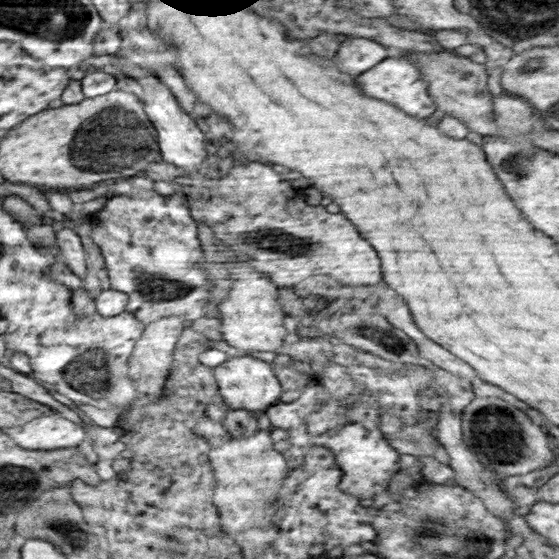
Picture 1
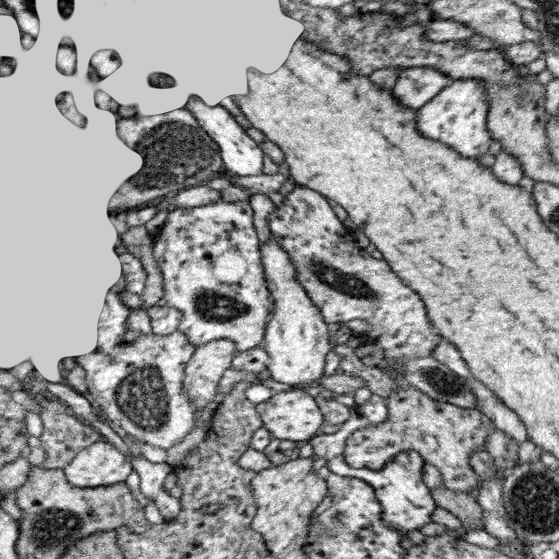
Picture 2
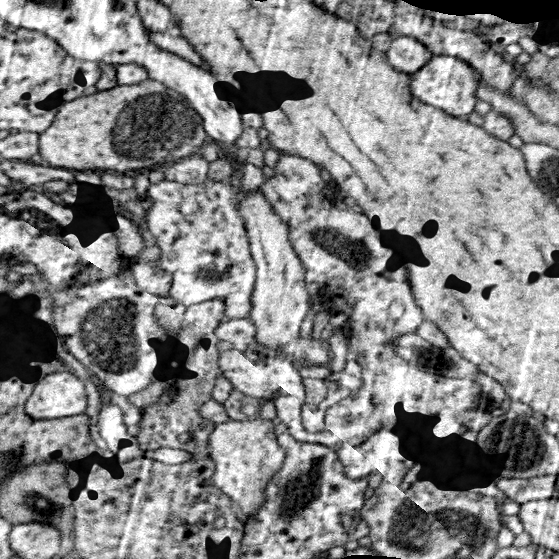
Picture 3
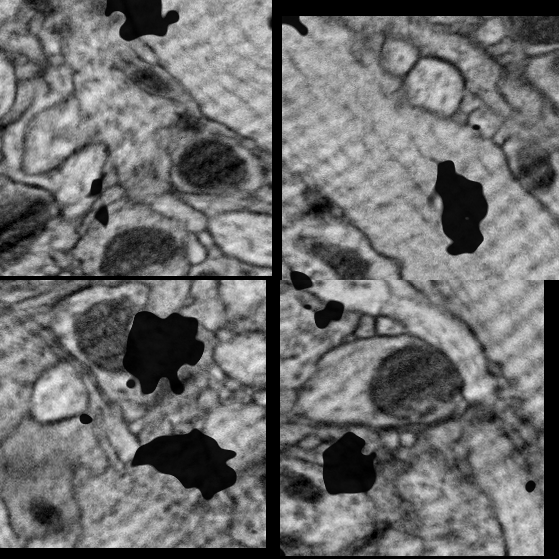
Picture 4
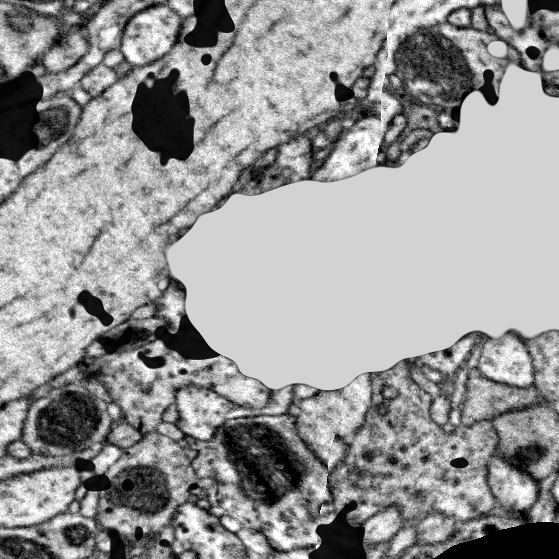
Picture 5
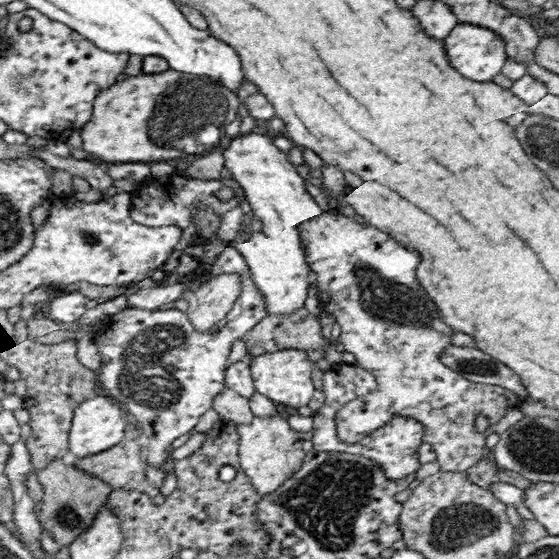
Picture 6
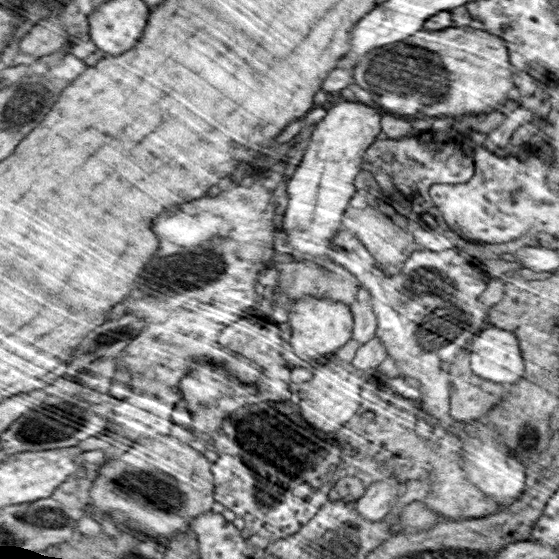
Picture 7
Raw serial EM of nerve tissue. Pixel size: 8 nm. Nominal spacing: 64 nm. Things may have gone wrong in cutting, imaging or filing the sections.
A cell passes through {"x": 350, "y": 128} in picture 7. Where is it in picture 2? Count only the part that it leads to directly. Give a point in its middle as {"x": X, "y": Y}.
{"x": 295, "y": 339}

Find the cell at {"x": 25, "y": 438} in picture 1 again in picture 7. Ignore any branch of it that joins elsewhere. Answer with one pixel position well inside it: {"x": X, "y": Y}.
{"x": 497, "y": 353}

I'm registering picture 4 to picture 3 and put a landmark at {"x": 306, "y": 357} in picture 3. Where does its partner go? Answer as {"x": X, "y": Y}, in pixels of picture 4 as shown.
{"x": 22, "y": 53}

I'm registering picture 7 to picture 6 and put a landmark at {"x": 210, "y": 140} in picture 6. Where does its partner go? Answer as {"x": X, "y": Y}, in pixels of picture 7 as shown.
{"x": 389, "y": 105}

